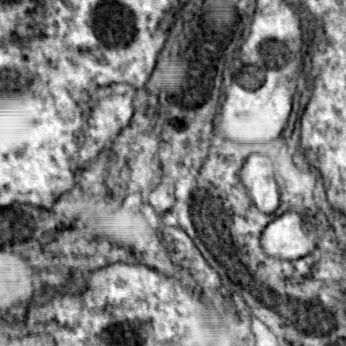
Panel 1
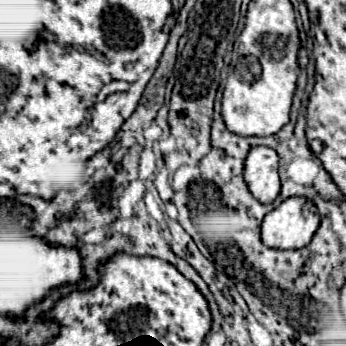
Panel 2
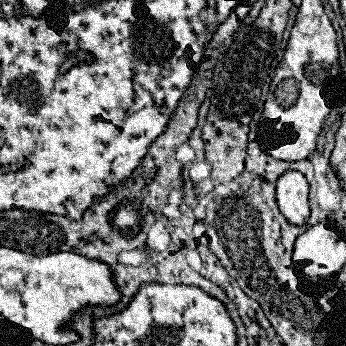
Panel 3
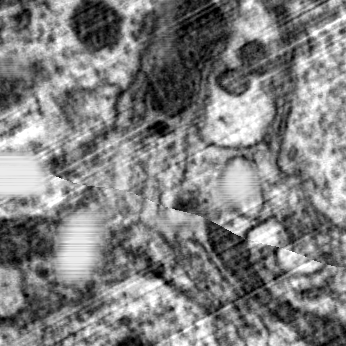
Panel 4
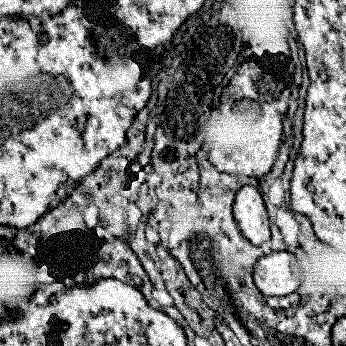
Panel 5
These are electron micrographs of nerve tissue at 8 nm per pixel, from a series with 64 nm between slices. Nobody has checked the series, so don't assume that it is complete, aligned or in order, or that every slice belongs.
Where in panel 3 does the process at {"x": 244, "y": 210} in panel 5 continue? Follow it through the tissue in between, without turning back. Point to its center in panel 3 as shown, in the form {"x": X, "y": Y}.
{"x": 292, "y": 196}

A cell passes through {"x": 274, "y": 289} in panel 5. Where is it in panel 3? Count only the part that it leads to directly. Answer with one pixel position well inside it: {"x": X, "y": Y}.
{"x": 322, "y": 250}

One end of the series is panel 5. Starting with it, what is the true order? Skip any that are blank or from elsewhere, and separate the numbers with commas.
5, 4, 1, 2, 3

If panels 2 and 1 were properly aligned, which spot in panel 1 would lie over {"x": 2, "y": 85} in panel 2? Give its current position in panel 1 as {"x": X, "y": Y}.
{"x": 0, "y": 89}

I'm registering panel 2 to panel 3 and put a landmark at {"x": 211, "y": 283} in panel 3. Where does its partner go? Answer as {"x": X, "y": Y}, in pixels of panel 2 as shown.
{"x": 186, "y": 261}

